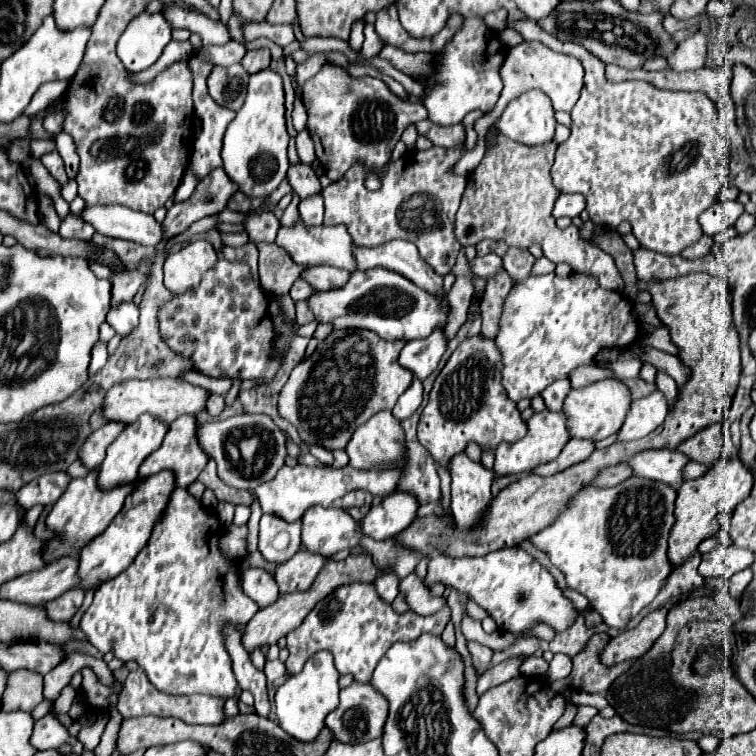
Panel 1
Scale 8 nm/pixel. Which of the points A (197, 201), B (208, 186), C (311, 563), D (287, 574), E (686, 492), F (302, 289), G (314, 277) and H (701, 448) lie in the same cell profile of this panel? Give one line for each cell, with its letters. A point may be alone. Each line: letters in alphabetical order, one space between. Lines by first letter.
A B
C D
E
F
G
H

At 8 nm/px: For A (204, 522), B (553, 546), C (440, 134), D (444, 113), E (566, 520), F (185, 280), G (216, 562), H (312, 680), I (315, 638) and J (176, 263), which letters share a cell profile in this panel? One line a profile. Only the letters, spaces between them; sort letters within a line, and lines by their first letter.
A G
B E
C
D
F J
H
I

